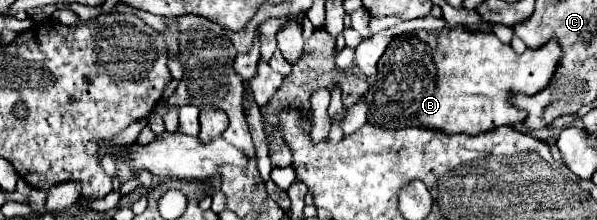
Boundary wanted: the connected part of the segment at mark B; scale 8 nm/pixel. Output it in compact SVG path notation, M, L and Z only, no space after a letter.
M452 27L452 29L442 29L440 33L434 33L434 31L418 31L418 35L414 37L408 37L404 39L404 33L402 35L396 35L392 39L392 43L388 45L388 49L384 51L384 57L380 57L380 65L378 65L378 73L376 73L376 81L370 85L368 93L364 95L364 101L368 105L368 123L376 125L376 127L382 127L382 129L404 129L404 127L426 127L426 129L434 129L434 131L440 131L440 133L464 133L464 135L480 135L480 133L488 133L488 131L494 131L496 127L502 127L502 125L514 125L514 123L522 123L524 121L524 113L522 109L516 109L512 103L510 103L510 97L514 93L526 93L526 95L532 95L540 89L544 89L544 85L550 81L558 61L562 57L562 51L560 51L560 45L556 45L556 41L550 41L548 45L540 47L540 49L526 49L522 55L516 55L514 49L510 45L504 45L496 35L490 35L490 33L468 33L464 31L462 27Z

